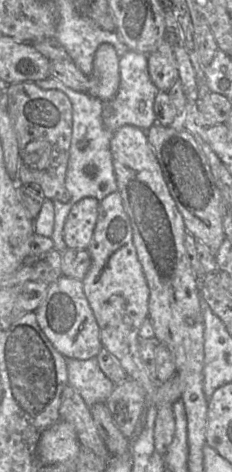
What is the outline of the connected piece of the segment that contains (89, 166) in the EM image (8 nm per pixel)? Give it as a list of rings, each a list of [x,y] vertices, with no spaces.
[[[127,50],[119,59],[119,69],[119,88],[115,97],[110,101],[102,101],[87,92],[74,91],[52,77],[35,82],[22,82],[23,84],[33,83],[44,89],[59,90],[71,101],[73,127],[64,184],[69,200],[65,203],[76,203],[86,197],[101,201],[109,194],[117,192],[118,187],[110,152],[110,140],[113,133],[124,125],[132,125],[146,131],[157,123],[153,106],[159,90],[150,77],[147,55]]]

